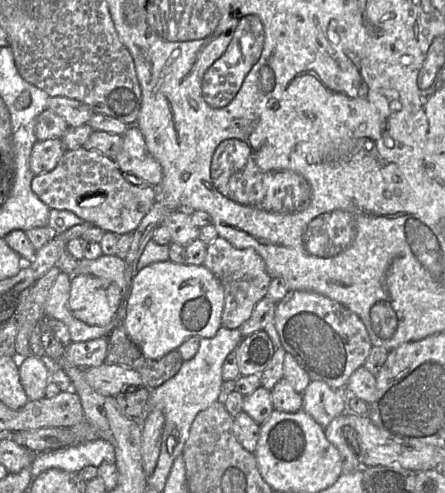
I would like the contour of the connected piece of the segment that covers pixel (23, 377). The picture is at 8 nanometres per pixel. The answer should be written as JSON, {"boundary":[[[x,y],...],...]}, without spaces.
{"boundary":[[[27,356],[18,359],[20,382],[29,400],[45,397],[45,389],[49,383],[47,359]]]}

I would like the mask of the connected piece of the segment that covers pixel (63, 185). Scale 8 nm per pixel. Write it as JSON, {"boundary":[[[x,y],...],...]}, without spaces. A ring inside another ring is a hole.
{"boundary":[[[83,147],[66,150],[50,172],[34,175],[33,192],[51,209],[73,212],[84,221],[118,236],[131,234],[157,201],[157,188],[131,182],[113,158]]]}

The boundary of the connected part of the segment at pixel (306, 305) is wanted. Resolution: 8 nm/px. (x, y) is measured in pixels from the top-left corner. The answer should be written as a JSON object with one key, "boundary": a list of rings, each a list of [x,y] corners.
{"boundary":[[[288,291],[276,305],[273,323],[282,347],[294,357],[310,381],[322,381],[335,390],[345,389],[350,376],[364,365],[372,348],[368,332],[355,313],[342,304],[314,292]]]}

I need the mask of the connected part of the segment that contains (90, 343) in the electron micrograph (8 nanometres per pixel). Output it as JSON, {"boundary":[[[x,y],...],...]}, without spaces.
{"boundary":[[[100,337],[83,342],[71,342],[64,352],[64,360],[80,368],[96,367],[105,362],[108,339]]]}

